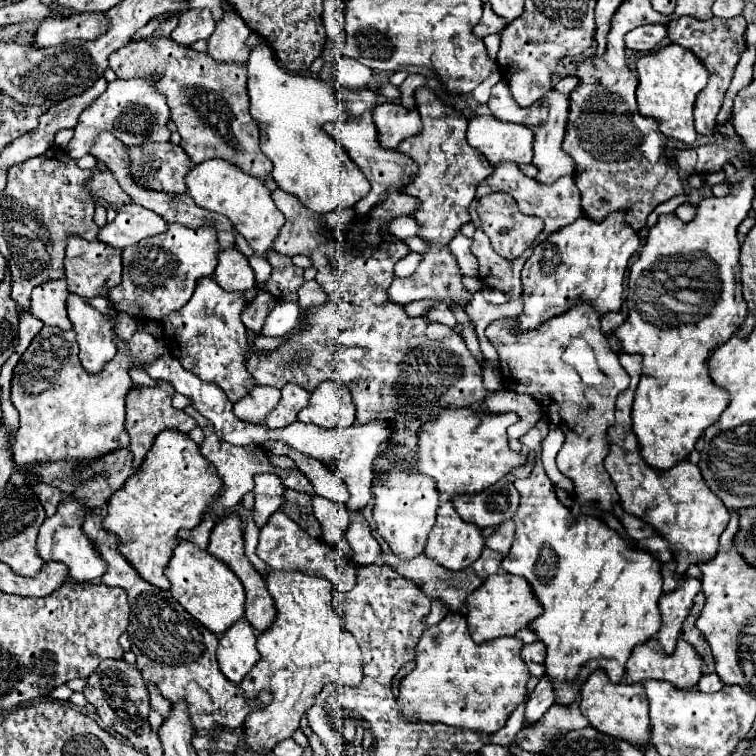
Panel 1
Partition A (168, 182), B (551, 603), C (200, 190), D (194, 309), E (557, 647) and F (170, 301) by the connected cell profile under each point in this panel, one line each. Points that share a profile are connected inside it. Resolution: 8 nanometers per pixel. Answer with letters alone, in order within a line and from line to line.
A
B E
C
D
F

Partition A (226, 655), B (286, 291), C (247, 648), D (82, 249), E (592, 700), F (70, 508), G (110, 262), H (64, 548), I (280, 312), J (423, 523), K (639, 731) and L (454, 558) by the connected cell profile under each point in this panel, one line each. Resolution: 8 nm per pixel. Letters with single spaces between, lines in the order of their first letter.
A C
B
D G
E K
F H
I
J
L

